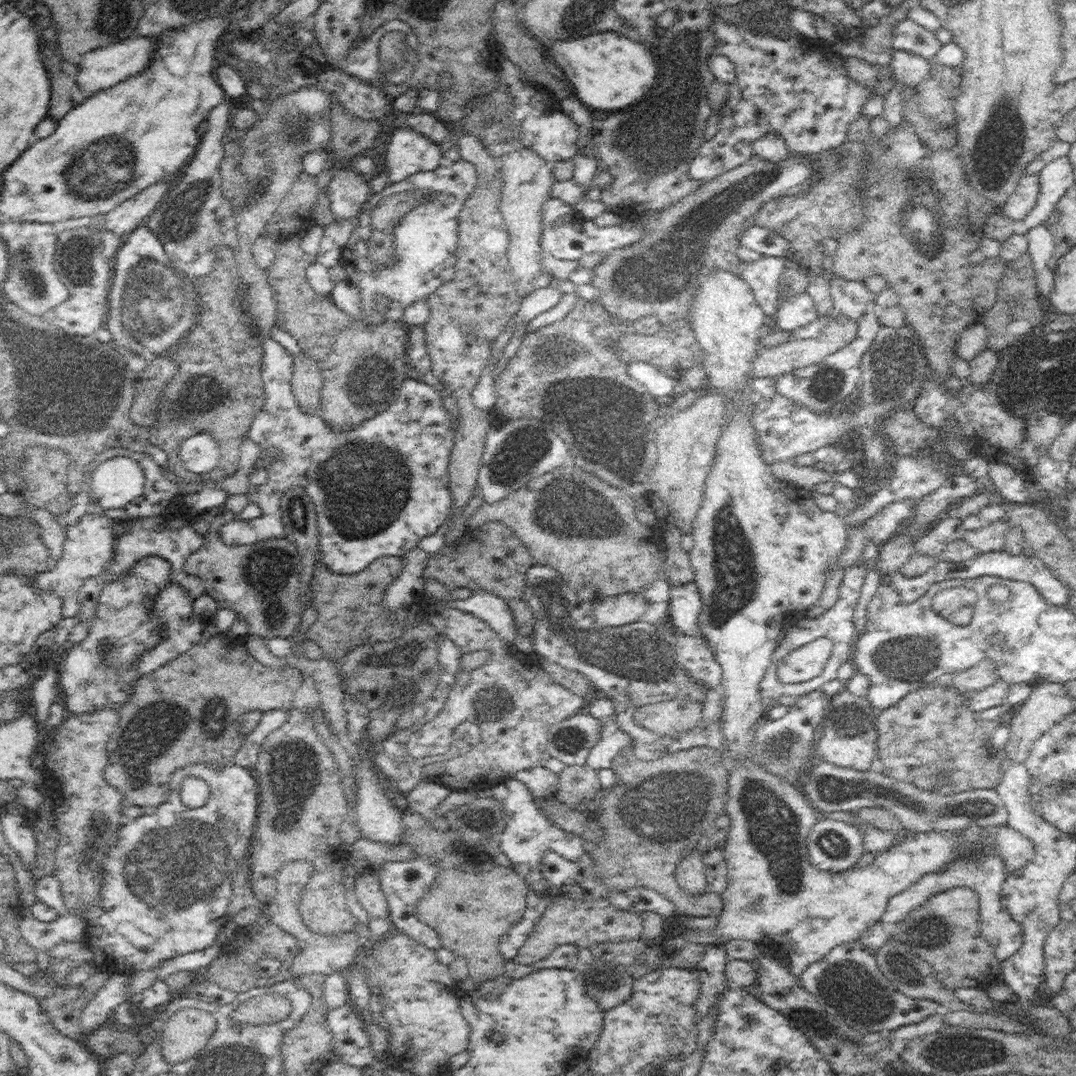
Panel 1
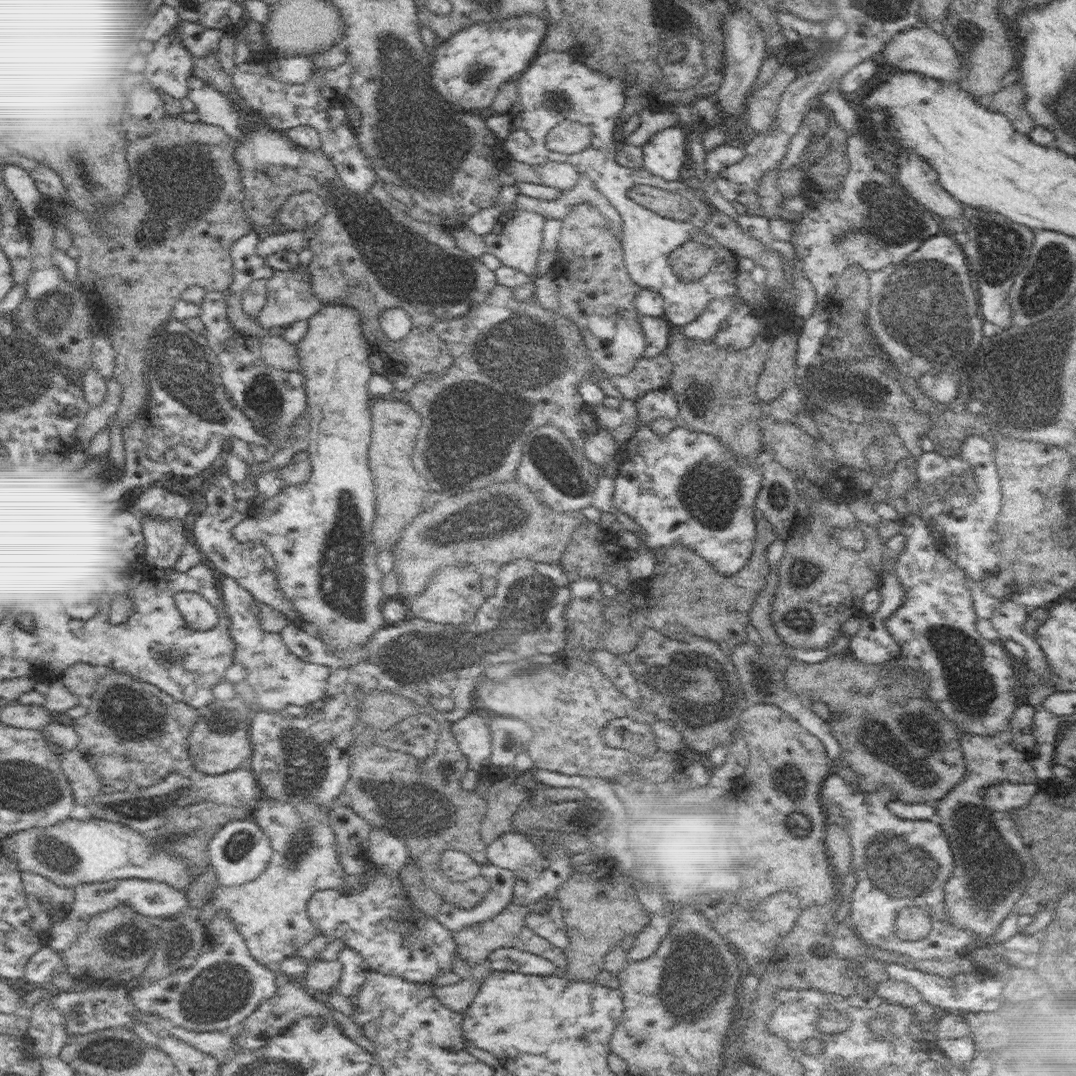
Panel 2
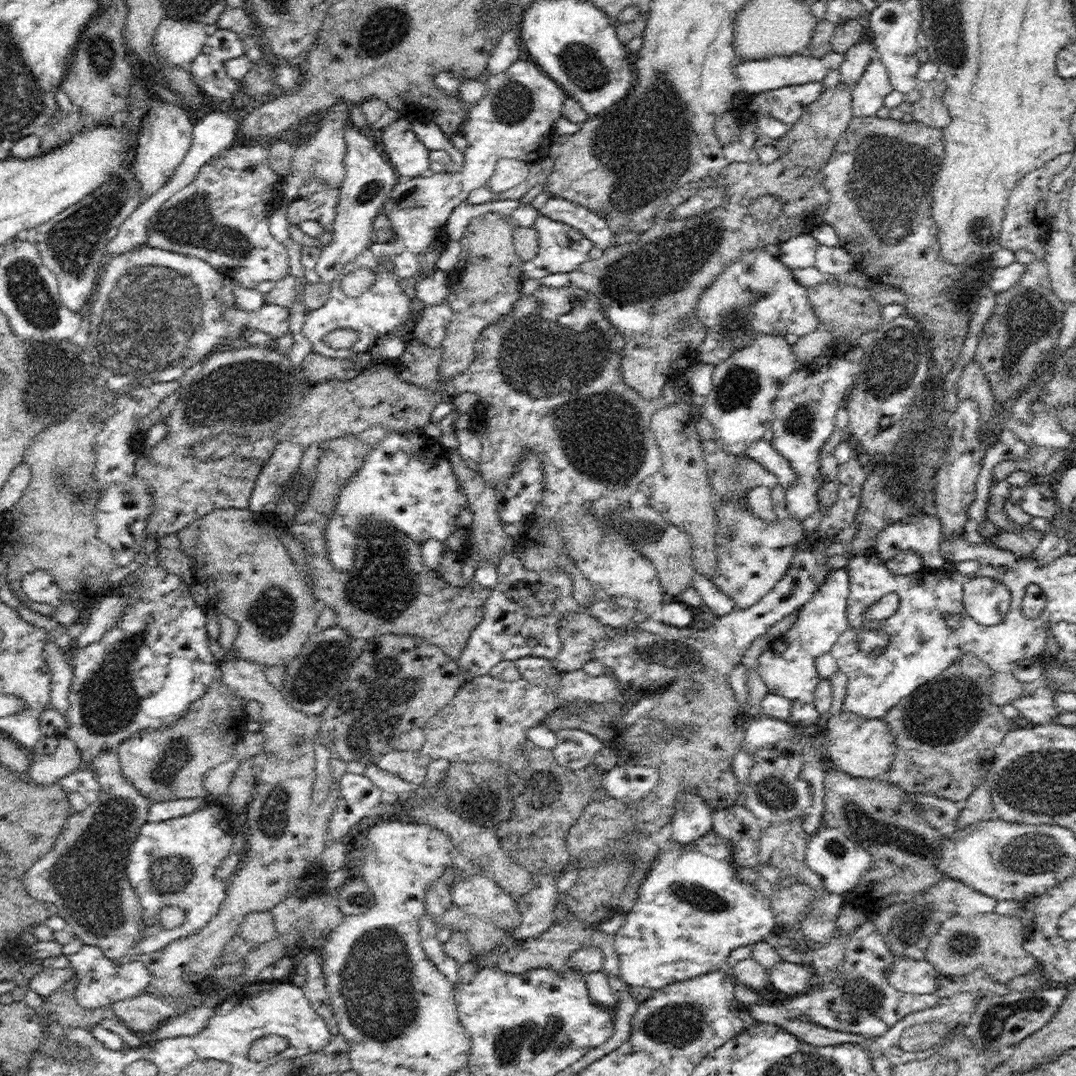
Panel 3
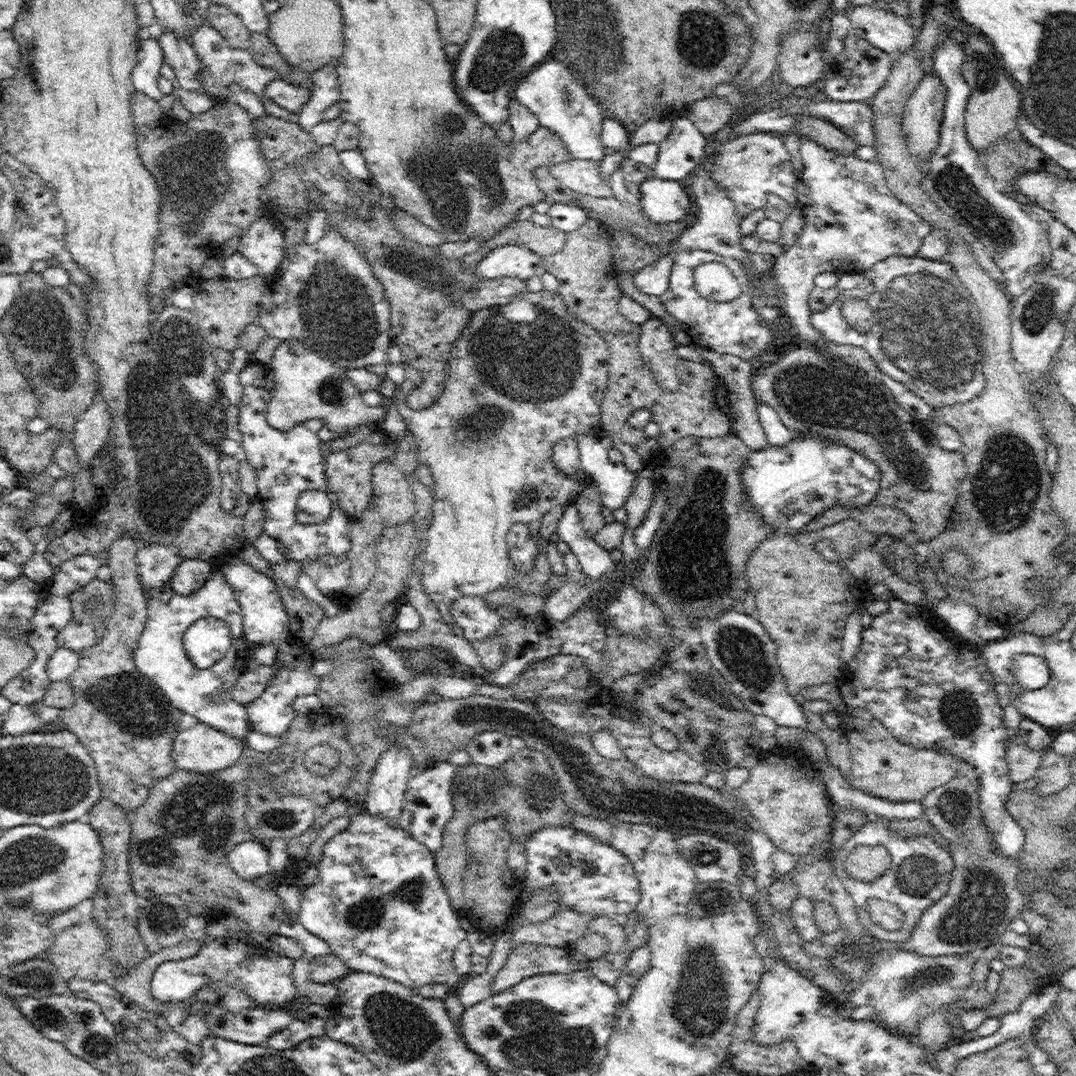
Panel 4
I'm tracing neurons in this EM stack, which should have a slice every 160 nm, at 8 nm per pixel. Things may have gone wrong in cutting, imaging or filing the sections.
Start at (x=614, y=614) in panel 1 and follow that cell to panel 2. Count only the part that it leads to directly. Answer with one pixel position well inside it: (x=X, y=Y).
(x=454, y=596)

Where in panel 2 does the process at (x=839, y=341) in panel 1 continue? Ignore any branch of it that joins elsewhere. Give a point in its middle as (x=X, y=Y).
(x=277, y=352)

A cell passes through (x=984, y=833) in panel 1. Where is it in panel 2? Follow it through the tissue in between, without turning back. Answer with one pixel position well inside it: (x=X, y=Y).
(x=151, y=899)

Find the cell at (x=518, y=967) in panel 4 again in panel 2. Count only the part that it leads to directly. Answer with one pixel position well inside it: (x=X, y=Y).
(x=509, y=930)

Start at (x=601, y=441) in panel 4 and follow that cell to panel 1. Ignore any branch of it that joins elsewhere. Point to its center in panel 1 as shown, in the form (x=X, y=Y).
(x=377, y=490)

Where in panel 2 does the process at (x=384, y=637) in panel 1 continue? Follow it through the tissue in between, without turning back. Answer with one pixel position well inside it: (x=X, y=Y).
(x=687, y=595)

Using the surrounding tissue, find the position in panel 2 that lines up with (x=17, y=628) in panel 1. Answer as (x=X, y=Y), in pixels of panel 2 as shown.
(x=1058, y=628)

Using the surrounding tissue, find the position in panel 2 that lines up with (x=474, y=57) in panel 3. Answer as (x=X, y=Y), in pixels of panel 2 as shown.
(x=601, y=57)

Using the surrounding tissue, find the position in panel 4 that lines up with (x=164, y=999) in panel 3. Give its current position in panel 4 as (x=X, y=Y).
(x=911, y=999)

